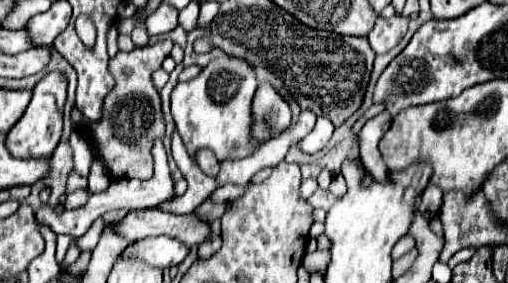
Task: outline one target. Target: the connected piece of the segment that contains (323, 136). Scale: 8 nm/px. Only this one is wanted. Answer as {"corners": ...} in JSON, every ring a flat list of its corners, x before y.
{"corners":[[318,117,314,131,308,137,304,137,304,141,298,147,304,153,314,153,318,149,324,149,328,145,328,141,332,139,332,133,334,133,334,125,328,123,326,117]]}

